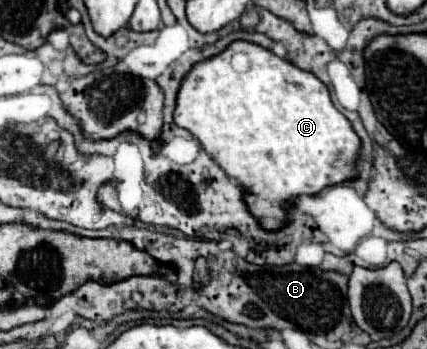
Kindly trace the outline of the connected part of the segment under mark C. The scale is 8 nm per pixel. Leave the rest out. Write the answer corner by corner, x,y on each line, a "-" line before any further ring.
241,39
191,67
179,87
173,121
197,137
201,147
229,177
245,185
251,193
245,197
249,211
265,229
277,229
285,223
283,205
289,203
291,197
313,195
327,185
351,179
353,159
361,145
351,123
331,103
323,81
311,71
277,57
273,51

